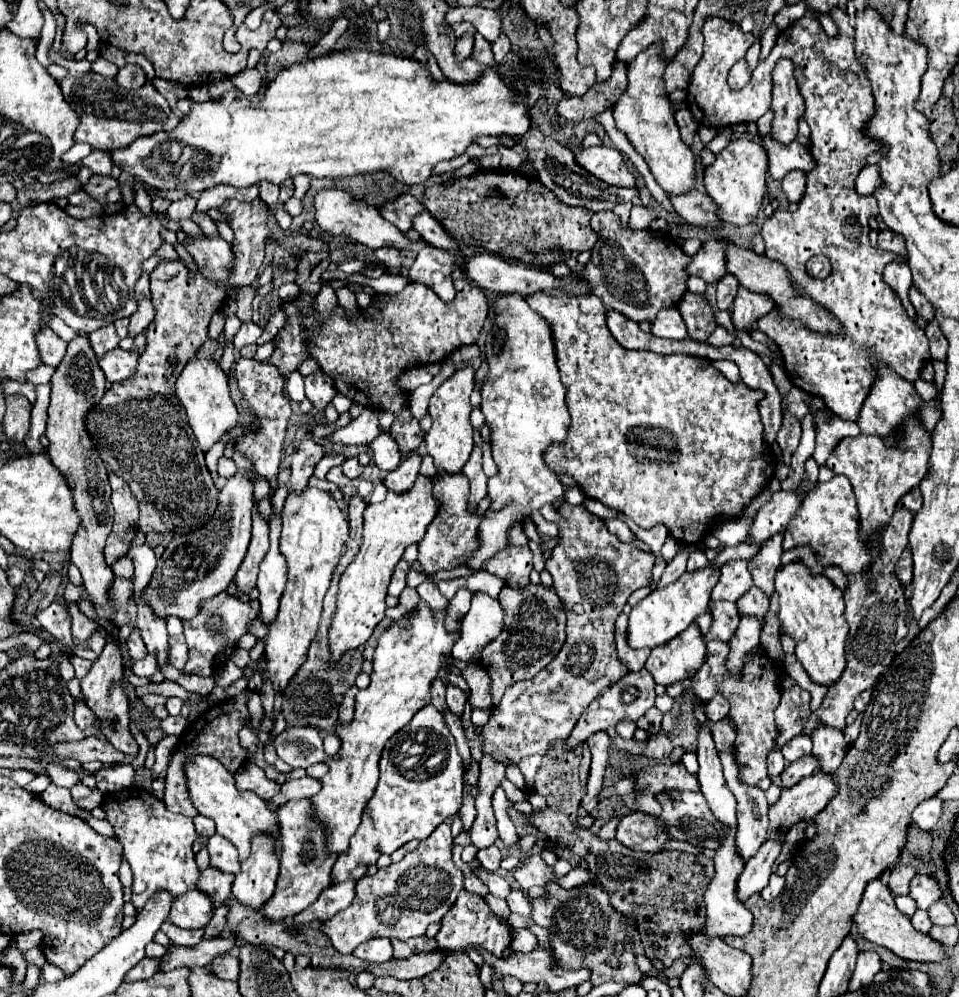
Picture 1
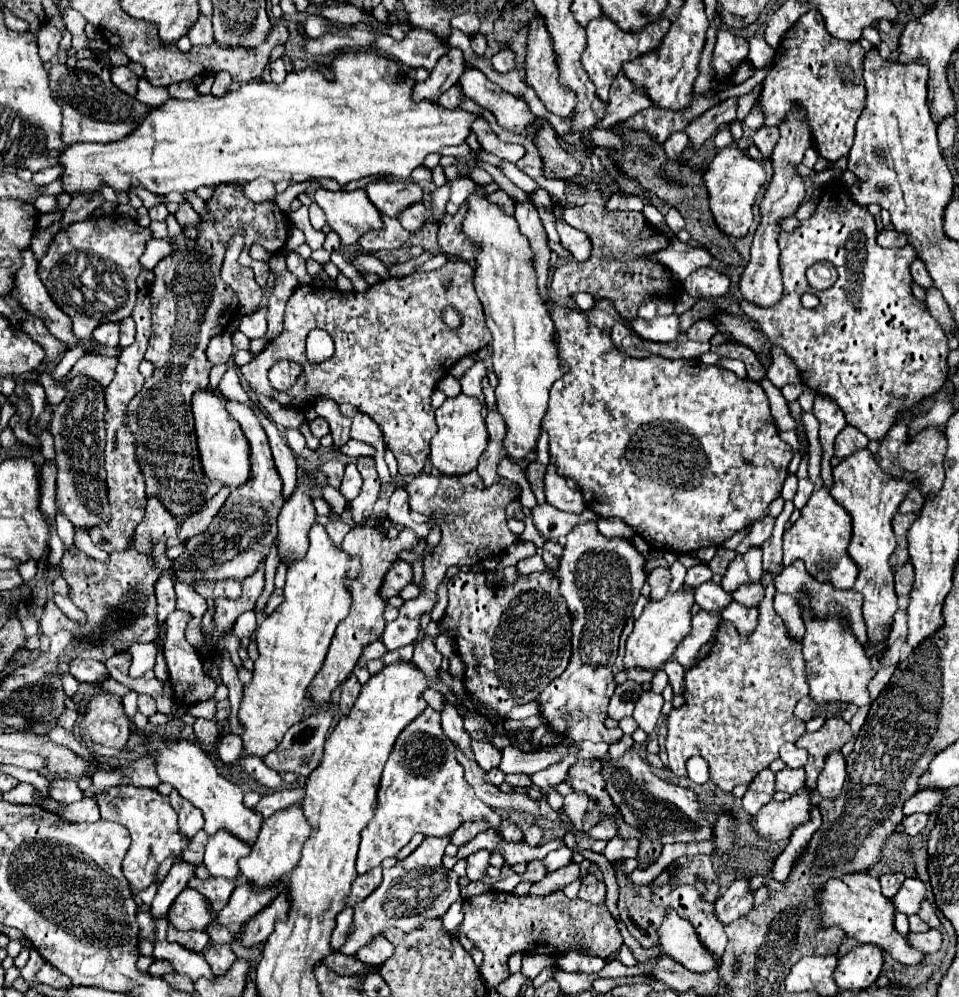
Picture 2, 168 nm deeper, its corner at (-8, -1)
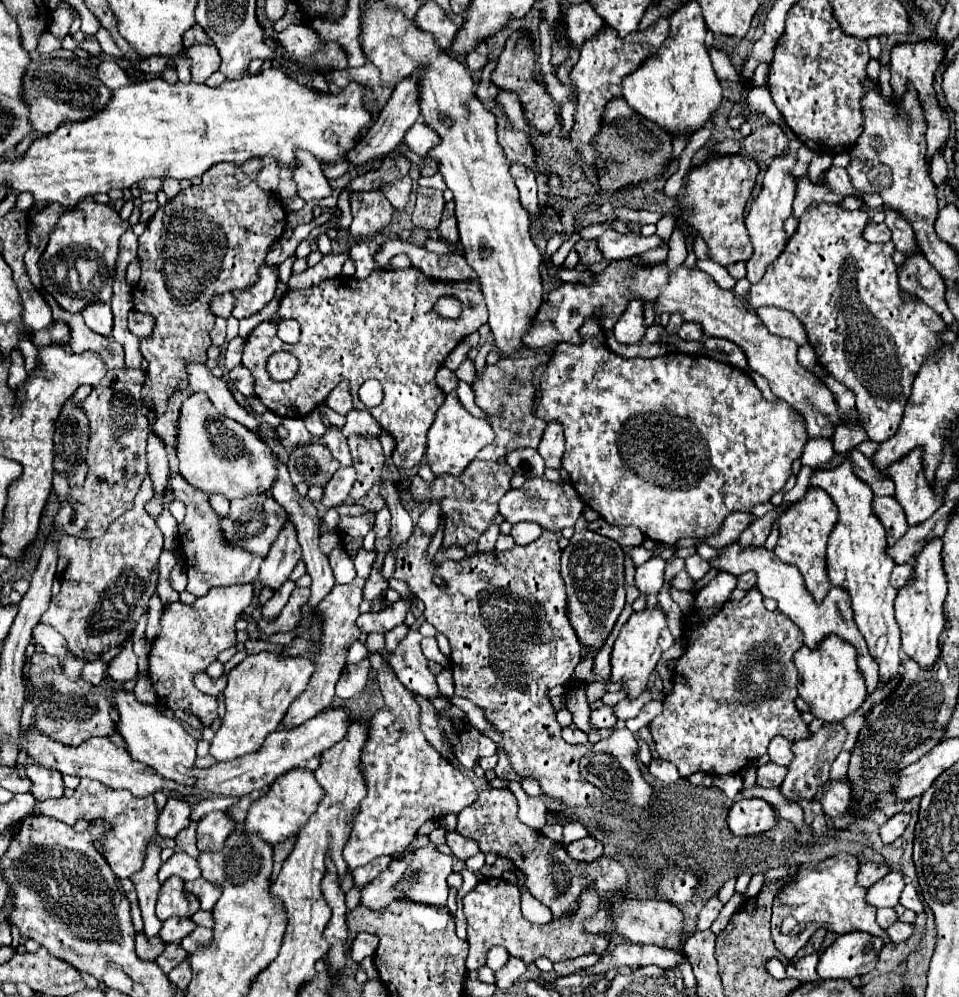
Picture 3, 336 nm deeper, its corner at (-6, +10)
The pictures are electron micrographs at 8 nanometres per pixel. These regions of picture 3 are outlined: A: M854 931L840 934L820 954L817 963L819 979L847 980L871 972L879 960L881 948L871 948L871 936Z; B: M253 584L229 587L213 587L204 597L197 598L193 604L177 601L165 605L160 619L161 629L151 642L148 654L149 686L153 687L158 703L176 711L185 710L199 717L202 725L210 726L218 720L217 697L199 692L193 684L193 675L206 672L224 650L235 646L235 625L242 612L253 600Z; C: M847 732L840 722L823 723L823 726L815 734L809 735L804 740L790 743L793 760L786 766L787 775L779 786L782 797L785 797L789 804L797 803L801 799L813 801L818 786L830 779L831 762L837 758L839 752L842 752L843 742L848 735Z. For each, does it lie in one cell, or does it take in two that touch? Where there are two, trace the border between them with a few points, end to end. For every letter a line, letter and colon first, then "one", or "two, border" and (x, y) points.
A: one
B: one
C: one

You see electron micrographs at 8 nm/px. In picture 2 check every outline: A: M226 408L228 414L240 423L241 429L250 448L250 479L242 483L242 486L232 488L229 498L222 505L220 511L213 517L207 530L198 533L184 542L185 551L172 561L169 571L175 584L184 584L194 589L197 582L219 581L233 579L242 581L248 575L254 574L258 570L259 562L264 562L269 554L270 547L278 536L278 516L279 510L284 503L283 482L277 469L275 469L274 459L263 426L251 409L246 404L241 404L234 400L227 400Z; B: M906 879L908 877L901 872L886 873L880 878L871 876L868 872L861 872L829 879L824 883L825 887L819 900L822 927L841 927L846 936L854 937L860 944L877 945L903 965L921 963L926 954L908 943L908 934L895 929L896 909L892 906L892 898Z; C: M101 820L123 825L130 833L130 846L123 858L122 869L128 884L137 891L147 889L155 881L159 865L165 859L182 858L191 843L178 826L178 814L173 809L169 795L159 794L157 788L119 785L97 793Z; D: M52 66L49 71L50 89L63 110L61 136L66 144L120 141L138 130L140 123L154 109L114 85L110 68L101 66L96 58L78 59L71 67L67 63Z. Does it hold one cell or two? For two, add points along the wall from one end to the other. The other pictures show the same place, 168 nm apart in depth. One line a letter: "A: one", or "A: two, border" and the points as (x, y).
A: one
B: two, border (879, 878), (880, 890), (891, 899)
C: one
D: one

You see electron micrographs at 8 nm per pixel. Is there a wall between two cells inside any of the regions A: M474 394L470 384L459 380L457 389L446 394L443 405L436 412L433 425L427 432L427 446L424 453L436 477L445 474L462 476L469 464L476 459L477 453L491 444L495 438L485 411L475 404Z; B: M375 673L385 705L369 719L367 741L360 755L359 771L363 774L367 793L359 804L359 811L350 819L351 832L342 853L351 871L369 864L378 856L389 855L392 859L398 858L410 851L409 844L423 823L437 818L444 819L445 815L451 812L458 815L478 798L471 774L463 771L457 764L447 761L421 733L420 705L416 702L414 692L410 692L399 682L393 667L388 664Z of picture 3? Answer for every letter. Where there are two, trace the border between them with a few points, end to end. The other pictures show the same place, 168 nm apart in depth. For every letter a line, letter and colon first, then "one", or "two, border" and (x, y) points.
A: two, border (456, 391), (456, 396), (468, 411), (476, 417), (486, 419)
B: one

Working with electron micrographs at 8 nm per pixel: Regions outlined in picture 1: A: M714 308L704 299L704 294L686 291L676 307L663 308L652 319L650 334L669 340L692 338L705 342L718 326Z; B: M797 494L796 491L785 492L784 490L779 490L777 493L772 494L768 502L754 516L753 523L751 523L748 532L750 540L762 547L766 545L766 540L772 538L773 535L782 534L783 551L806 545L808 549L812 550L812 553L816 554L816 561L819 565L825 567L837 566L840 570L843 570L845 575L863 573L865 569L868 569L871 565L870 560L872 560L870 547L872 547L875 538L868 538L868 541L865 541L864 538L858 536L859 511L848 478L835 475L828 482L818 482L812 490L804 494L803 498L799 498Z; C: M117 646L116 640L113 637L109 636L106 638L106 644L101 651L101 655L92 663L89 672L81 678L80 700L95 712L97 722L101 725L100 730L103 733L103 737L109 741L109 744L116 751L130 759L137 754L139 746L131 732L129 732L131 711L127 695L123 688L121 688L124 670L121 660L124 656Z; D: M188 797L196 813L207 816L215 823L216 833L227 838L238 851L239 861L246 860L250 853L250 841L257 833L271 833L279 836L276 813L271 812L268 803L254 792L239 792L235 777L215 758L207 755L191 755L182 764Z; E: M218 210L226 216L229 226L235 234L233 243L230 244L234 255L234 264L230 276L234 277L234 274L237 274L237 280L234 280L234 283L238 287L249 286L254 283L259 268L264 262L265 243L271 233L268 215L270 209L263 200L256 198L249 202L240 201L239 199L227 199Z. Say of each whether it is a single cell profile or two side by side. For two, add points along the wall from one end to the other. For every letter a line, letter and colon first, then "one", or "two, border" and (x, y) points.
A: two, border (676, 307), (682, 317), (682, 322), (688, 336)
B: two, border (801, 498), (793, 517), (787, 523), (782, 533)
C: one
D: one
E: one

